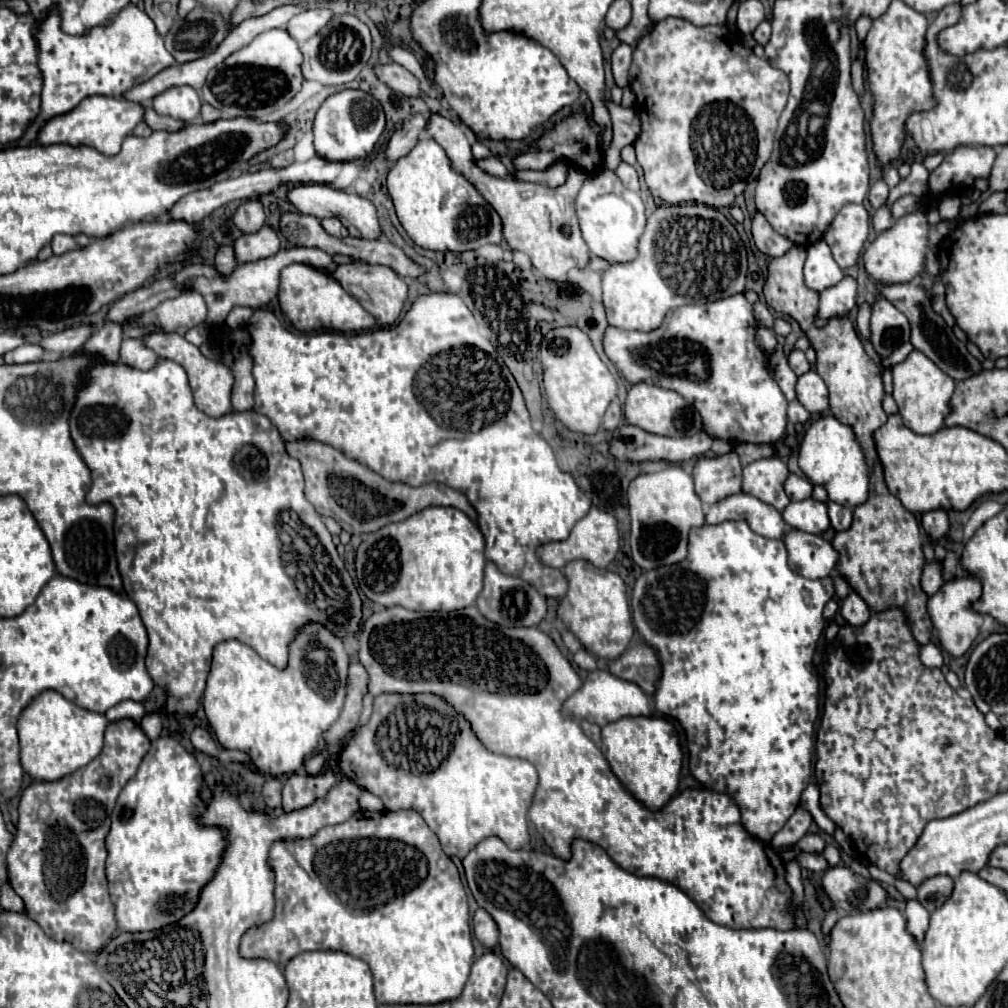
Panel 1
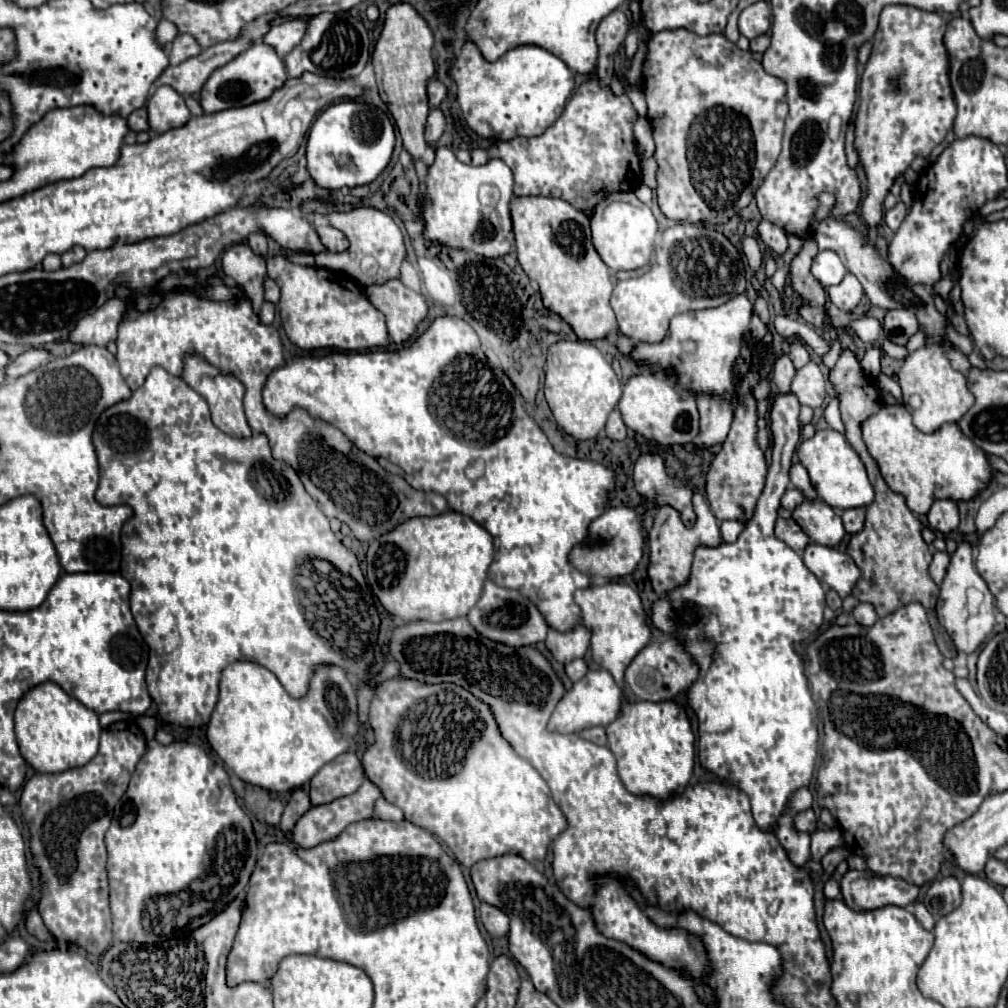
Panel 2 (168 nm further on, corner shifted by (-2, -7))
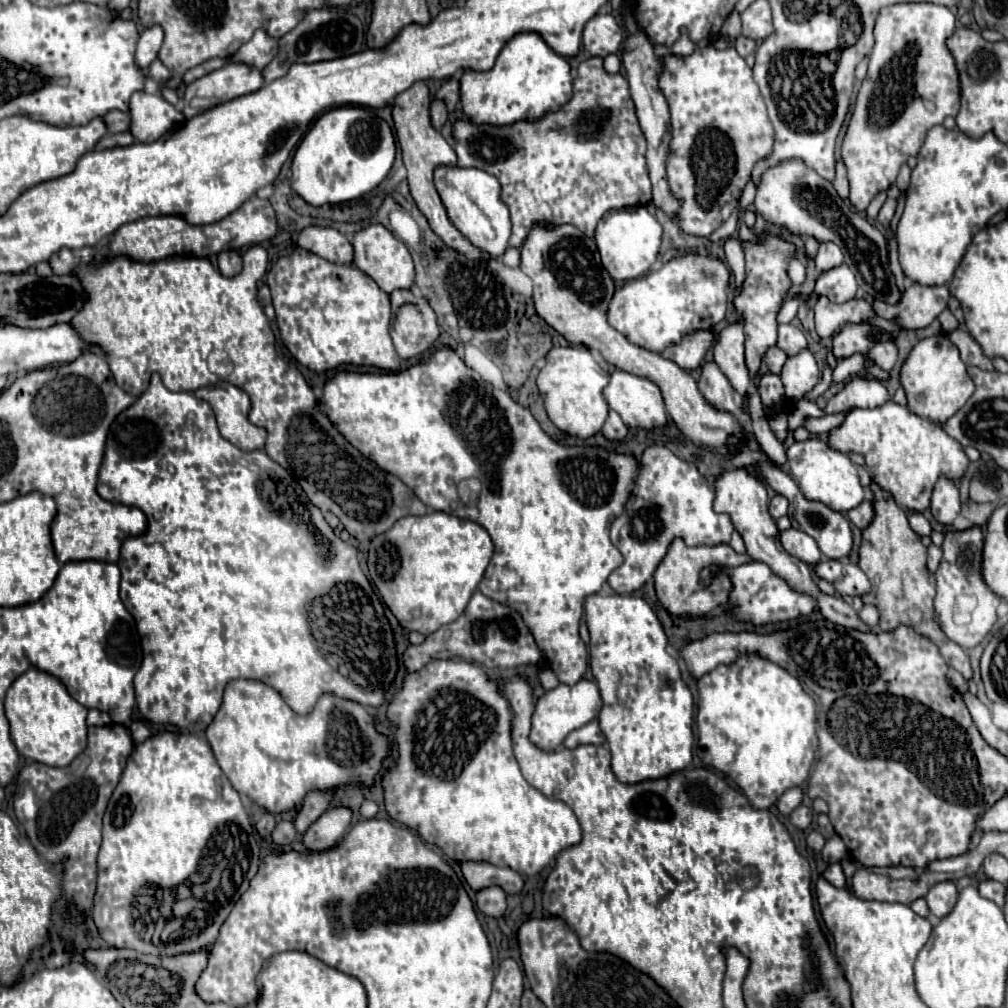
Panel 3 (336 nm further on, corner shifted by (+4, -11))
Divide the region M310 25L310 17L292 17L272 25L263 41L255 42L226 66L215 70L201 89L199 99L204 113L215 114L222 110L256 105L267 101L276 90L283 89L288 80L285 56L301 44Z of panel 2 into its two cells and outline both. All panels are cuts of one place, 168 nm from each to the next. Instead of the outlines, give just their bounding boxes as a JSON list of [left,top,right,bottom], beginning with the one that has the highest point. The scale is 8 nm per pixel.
[[263,17,310,58],[199,41,288,114]]

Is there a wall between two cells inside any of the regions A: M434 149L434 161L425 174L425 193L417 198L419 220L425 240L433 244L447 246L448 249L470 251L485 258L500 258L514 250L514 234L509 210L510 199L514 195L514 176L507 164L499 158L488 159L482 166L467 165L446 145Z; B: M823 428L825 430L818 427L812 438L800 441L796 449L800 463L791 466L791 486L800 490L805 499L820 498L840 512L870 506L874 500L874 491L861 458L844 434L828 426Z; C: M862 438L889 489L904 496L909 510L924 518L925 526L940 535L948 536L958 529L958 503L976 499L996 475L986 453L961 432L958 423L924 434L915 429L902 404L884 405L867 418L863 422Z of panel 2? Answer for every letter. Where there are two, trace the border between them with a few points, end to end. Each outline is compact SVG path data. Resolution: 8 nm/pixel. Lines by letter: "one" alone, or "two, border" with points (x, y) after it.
A: one
B: two, border (800, 462), (806, 469), (808, 477), (820, 497)
C: two, border (957, 503), (952, 499), (938, 499), (928, 509), (924, 518)

